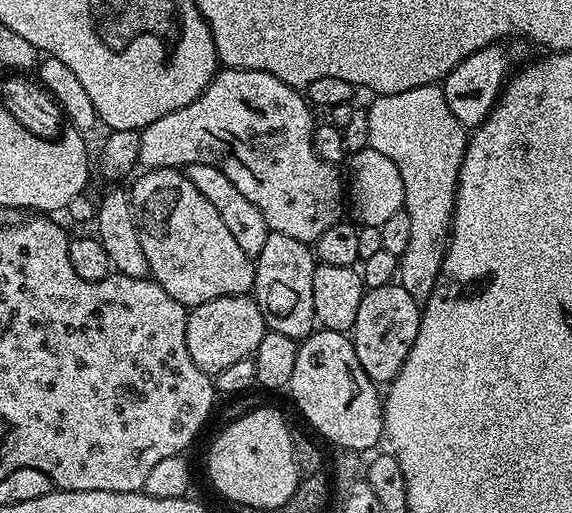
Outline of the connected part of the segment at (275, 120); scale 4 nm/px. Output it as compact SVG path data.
M224 68L213 78L212 83L200 93L190 104L186 104L186 108L178 108L174 112L170 112L166 116L162 116L158 120L154 120L154 124L145 126L140 131L140 160L139 165L144 170L166 170L169 168L187 168L194 164L210 164L210 168L218 168L218 172L223 172L230 179L230 184L234 184L234 188L238 188L238 192L242 192L242 196L246 196L246 200L250 200L250 204L254 204L254 208L258 208L262 212L262 216L266 216L266 224L269 231L282 236L294 236L294 240L305 244L314 244L318 240L318 236L322 236L322 232L326 232L326 228L330 228L330 224L341 221L343 212L346 210L346 186L342 181L340 174L335 165L329 162L327 158L320 158L318 152L314 152L314 144L312 143L312 131L314 129L314 121L312 122L313 107L310 105L307 97L303 93L300 94L295 85L291 82L283 82L282 79L274 74L268 74L263 68Z

